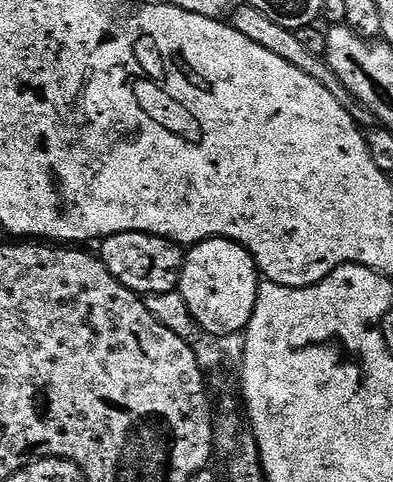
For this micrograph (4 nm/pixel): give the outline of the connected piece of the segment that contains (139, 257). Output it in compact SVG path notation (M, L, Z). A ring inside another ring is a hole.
M123 233L108 235L100 240L95 254L107 269L110 277L126 292L134 291L140 297L151 295L167 295L176 292L181 277L183 251L176 243L168 239L160 239L158 235L140 235L139 233Z

